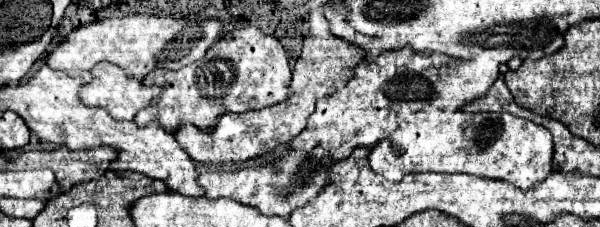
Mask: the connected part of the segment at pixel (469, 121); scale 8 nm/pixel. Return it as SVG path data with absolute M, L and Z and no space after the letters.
M416 112L400 124L392 136L380 140L368 154L370 168L390 182L410 172L472 174L504 180L522 190L542 182L552 172L552 134L530 120L512 114L466 114L466 112Z

